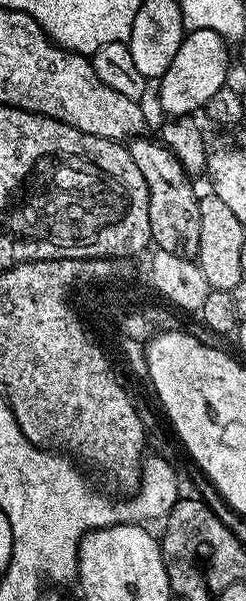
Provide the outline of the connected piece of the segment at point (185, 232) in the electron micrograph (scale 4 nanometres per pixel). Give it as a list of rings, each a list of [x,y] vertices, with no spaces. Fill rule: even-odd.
[[[142,135],[132,138],[127,145],[129,154],[135,159],[135,167],[139,167],[149,188],[151,238],[154,242],[161,241],[157,243],[167,243],[168,248],[179,256],[193,259],[199,251],[199,193],[193,190],[194,182],[172,149],[157,141],[152,141],[149,135]]]

